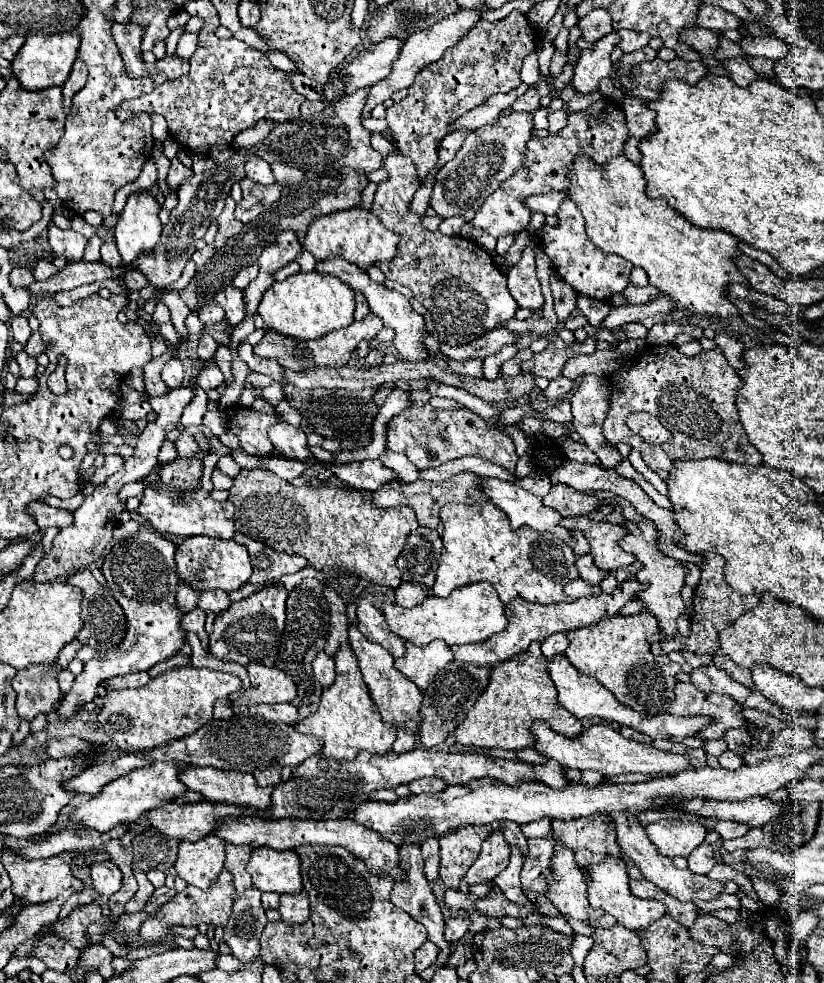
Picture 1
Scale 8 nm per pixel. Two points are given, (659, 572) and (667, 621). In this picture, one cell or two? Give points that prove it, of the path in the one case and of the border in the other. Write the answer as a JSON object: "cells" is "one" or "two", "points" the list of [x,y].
{"cells":"one","points":[[664,610]]}

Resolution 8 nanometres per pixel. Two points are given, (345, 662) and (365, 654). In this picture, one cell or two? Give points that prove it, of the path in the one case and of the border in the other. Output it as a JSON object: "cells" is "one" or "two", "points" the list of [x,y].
{"cells":"two","points":[[349,645],[358,661],[364,682],[369,688],[370,698],[374,701],[375,707],[378,707],[382,720],[387,725],[395,724],[397,727]]}

